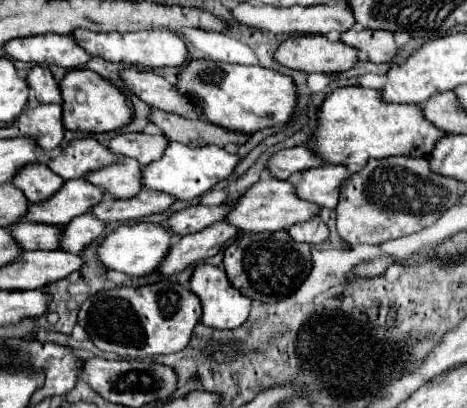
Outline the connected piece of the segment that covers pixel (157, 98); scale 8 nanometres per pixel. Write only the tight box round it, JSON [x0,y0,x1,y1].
[119,67,199,117]

